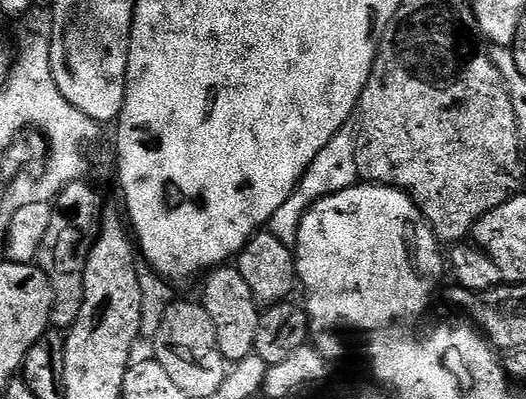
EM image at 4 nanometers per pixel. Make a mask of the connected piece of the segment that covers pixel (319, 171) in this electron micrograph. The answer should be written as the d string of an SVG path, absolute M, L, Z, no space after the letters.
M347 125L338 130L336 137L332 137L332 141L328 141L328 145L324 145L324 149L320 149L320 153L316 153L316 161L312 161L312 165L308 165L308 169L299 181L298 188L292 193L292 197L288 197L288 201L284 201L284 205L280 205L280 209L276 209L276 213L272 213L268 229L276 237L280 237L280 241L284 241L288 245L297 243L298 226L310 206L332 193L340 193L359 182L356 169L357 144L358 136L355 128Z

